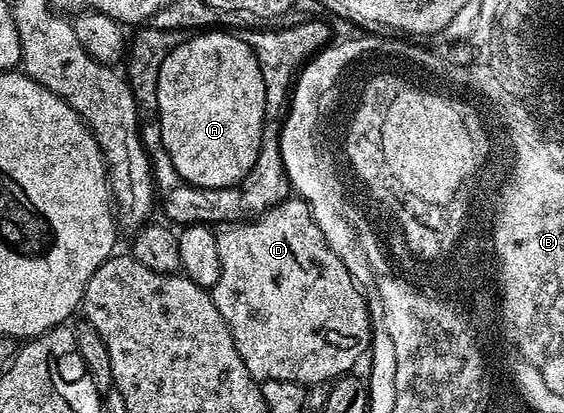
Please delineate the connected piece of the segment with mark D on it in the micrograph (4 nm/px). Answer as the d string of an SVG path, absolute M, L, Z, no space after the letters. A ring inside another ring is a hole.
M288 198L281 203L270 208L257 217L252 222L242 222L236 226L229 226L218 235L219 242L219 278L217 285L212 288L211 295L219 314L227 322L231 330L231 338L247 366L247 370L252 374L253 379L260 382L262 380L290 380L296 384L306 386L322 384L325 381L334 381L338 376L352 373L355 362L359 354L367 351L371 344L371 320L369 324L369 308L365 305L365 300L361 297L361 292L357 289L354 273L350 265L344 259L336 256L334 246L325 241L325 235L321 232L316 219L309 207L308 200L300 198Z

